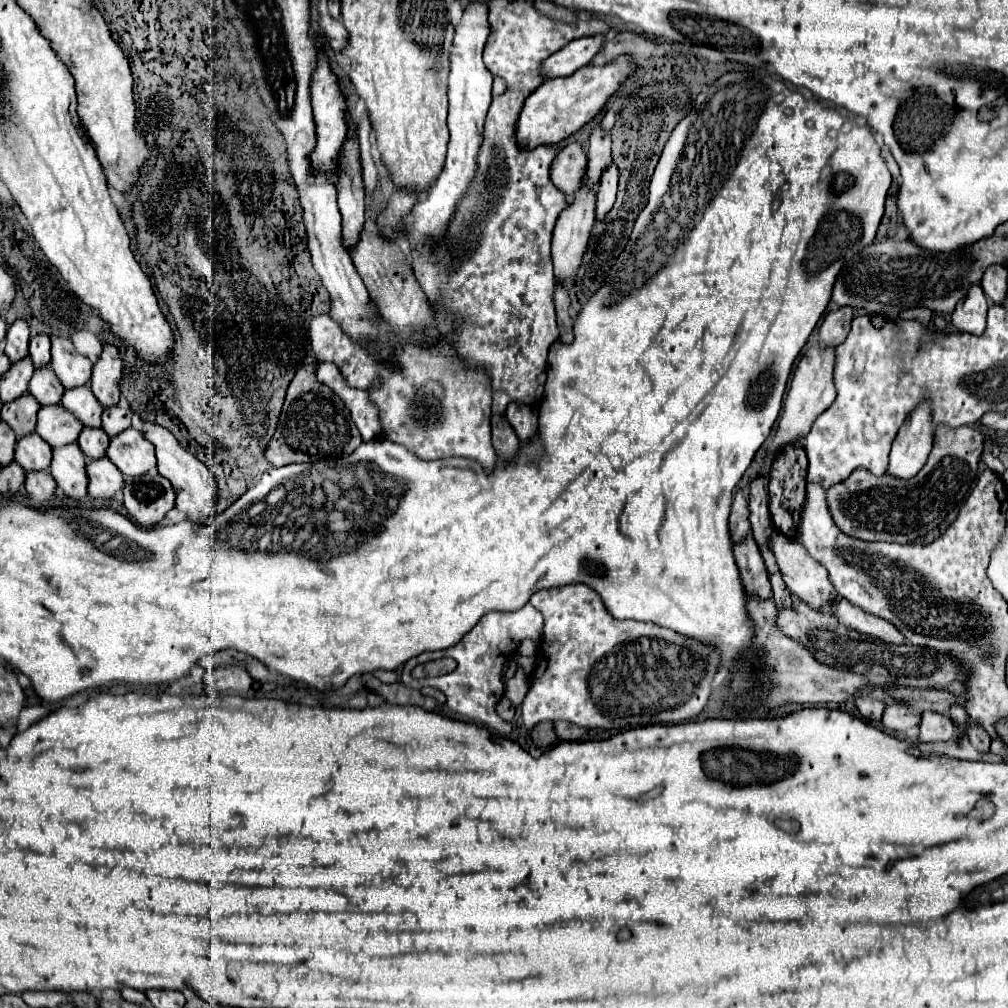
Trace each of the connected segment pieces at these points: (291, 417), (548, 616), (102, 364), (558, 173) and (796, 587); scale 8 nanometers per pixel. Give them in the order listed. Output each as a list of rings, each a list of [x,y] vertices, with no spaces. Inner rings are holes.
[[[317,362],[309,366],[301,366],[289,384],[277,432],[271,438],[271,446],[265,452],[267,460],[273,466],[341,458],[345,454],[351,454],[363,442],[357,426],[349,418],[349,410],[331,388],[317,382],[315,370],[317,370]]]
[[[569,584],[569,586],[561,586],[561,588],[553,588],[553,590],[539,590],[533,594],[533,598],[529,600],[545,618],[545,628],[543,628],[543,644],[541,644],[541,658],[545,662],[545,666],[537,666],[535,674],[531,674],[531,682],[529,682],[529,692],[523,700],[523,724],[527,730],[533,730],[535,724],[545,722],[545,720],[565,720],[583,728],[605,728],[605,730],[627,730],[627,728],[637,728],[637,726],[647,726],[647,724],[679,724],[683,720],[691,720],[695,718],[703,706],[707,704],[707,698],[711,694],[711,680],[719,670],[719,662],[721,662],[721,652],[717,650],[717,646],[705,646],[703,642],[697,642],[693,638],[685,638],[683,634],[677,634],[669,628],[661,628],[661,626],[653,626],[651,622],[637,622],[637,620],[615,620],[607,610],[605,604],[601,602],[599,594],[593,592],[589,586],[585,584]]]
[[[105,344],[99,362],[93,366],[93,386],[91,392],[103,408],[115,406],[119,402],[119,380],[123,362],[115,346]]]
[[[573,142],[573,144],[565,146],[553,160],[551,180],[561,192],[575,194],[583,184],[585,170],[587,170],[587,156],[585,156],[581,144]]]
[[[773,530],[771,546],[773,546],[771,550],[773,550],[775,558],[777,558],[777,564],[781,568],[783,580],[785,580],[785,584],[787,584],[787,588],[789,588],[789,592],[793,596],[797,596],[799,600],[809,604],[813,610],[821,610],[825,606],[831,606],[837,600],[837,592],[835,592],[833,584],[829,582],[827,570],[819,562],[809,558],[809,554],[805,554],[805,548],[801,546],[801,542],[789,540],[783,534],[775,534],[775,530]]]

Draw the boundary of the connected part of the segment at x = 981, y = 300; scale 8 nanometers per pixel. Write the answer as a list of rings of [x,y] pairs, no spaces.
[[[971,286],[965,300],[961,300],[957,304],[955,312],[951,314],[951,322],[961,332],[981,336],[985,332],[987,308],[989,308],[989,302],[987,302],[981,286]]]

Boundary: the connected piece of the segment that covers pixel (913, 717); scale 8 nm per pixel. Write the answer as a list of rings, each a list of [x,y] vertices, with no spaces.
[[[891,704],[885,708],[883,714],[883,726],[893,732],[905,732],[913,726],[921,724],[921,714],[915,714],[909,706],[905,704]]]

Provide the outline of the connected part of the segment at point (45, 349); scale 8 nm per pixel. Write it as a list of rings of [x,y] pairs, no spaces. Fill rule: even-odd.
[[[37,334],[37,336],[33,336],[33,338],[31,338],[29,354],[31,354],[31,360],[33,360],[33,366],[35,366],[35,368],[43,368],[43,366],[47,366],[47,364],[49,364],[49,360],[51,360],[49,348],[51,348],[49,336]]]

